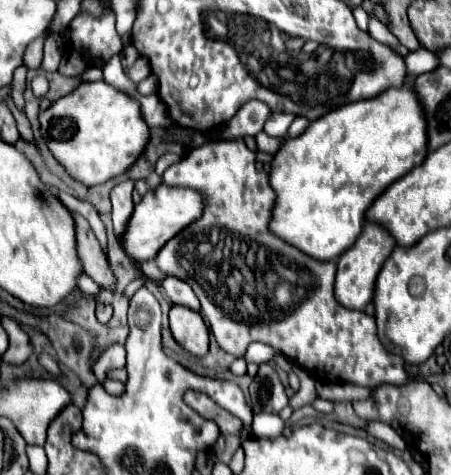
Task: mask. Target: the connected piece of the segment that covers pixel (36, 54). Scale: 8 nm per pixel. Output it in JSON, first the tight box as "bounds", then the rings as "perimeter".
{"bounds":[24,30,49,68],"perimeter":[[[46,30],[38,40],[34,40],[34,42],[30,42],[30,44],[28,44],[26,54],[24,54],[24,66],[28,66],[28,68],[40,68],[44,43],[48,36],[49,32]]]}

